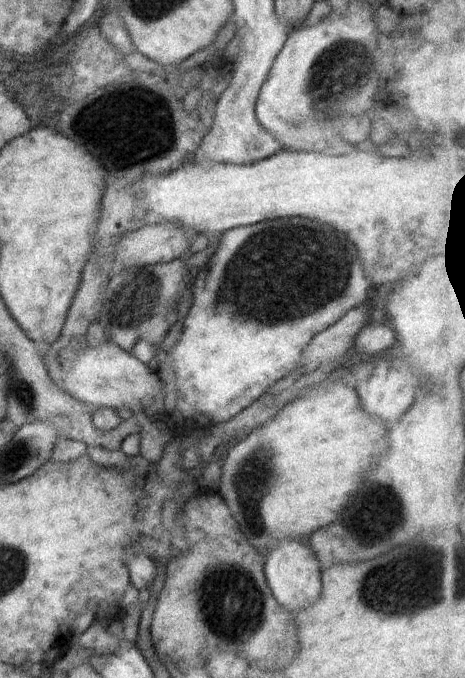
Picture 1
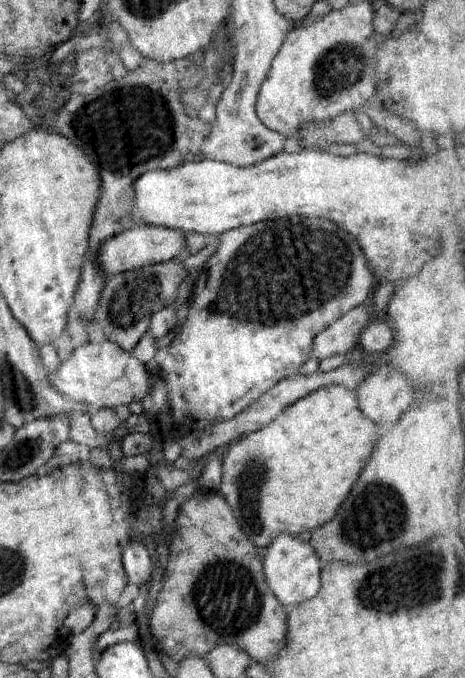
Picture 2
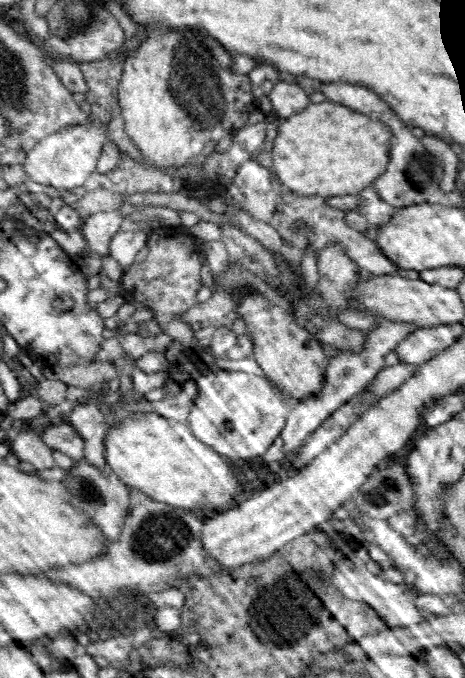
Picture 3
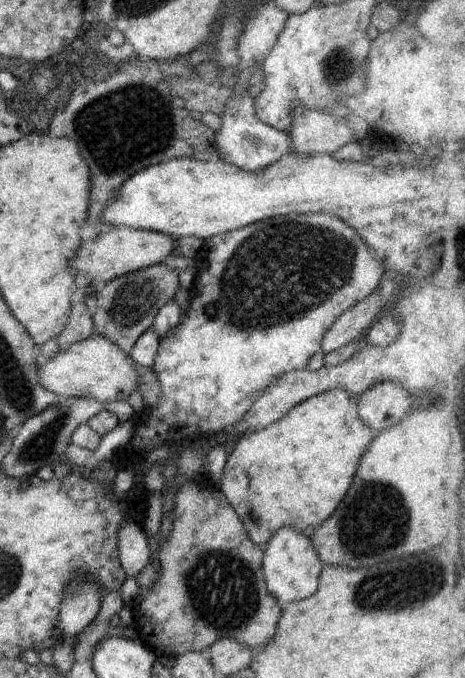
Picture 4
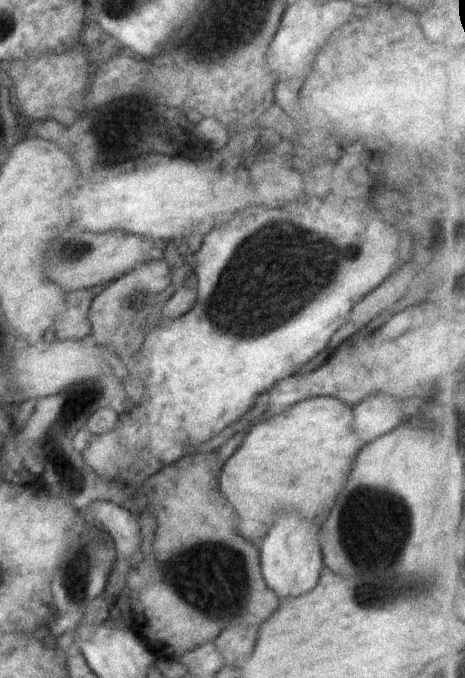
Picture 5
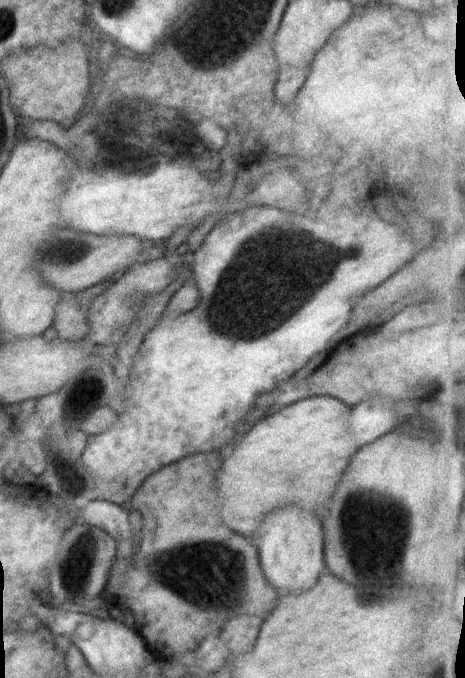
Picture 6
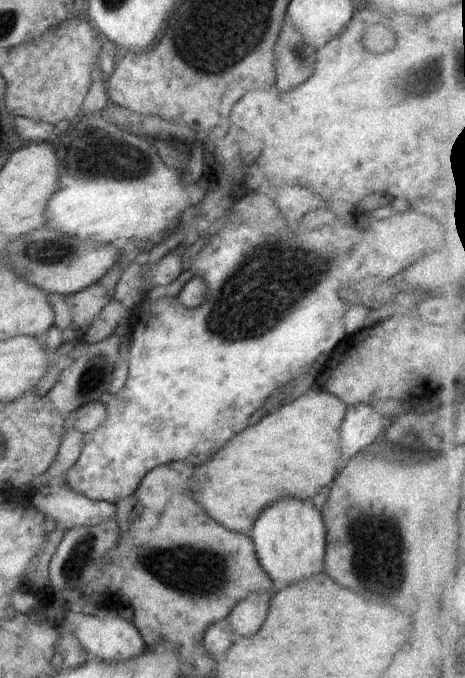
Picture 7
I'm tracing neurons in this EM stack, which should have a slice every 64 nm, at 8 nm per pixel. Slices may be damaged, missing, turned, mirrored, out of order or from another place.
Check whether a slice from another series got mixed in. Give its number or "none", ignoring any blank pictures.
3

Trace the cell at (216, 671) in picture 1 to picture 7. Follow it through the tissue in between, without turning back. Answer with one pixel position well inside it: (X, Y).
(246, 617)

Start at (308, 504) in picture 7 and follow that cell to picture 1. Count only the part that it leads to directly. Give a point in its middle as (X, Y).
(294, 575)

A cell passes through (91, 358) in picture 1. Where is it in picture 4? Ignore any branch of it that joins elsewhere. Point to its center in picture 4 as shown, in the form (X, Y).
(95, 369)

